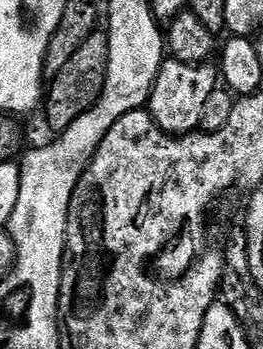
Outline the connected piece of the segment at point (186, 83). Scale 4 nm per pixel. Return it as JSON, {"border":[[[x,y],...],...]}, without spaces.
{"border":[[[172,56],[166,57],[161,63],[161,71],[147,103],[149,115],[163,132],[174,136],[200,131],[201,121],[205,118],[205,105],[208,104],[217,82],[219,86],[219,70],[216,65],[187,64]]]}

